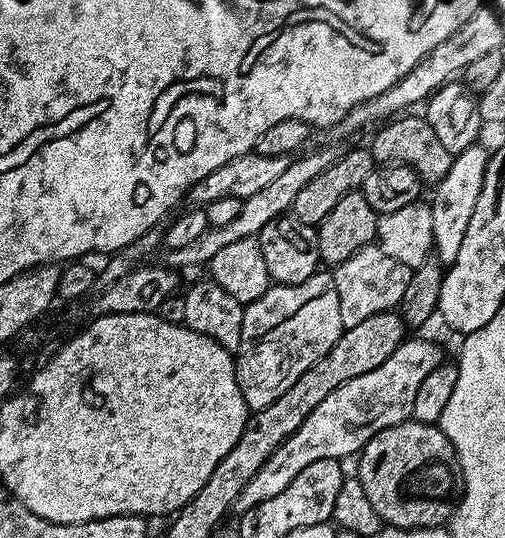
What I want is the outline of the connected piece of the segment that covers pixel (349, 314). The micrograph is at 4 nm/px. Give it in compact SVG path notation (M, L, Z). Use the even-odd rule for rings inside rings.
M379 245L365 246L351 260L343 260L336 266L341 271L341 294L339 296L339 316L343 316L345 329L355 328L367 316L375 316L384 310L400 307L401 297L407 289L407 280L411 273L410 267L399 264Z

